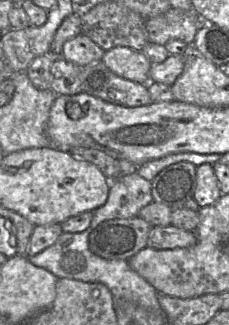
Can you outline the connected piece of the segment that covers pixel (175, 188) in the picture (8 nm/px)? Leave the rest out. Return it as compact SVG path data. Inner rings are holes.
M181 161L172 164L158 173L151 181L154 202L170 209L183 208L185 202L193 198L196 188L196 166Z

